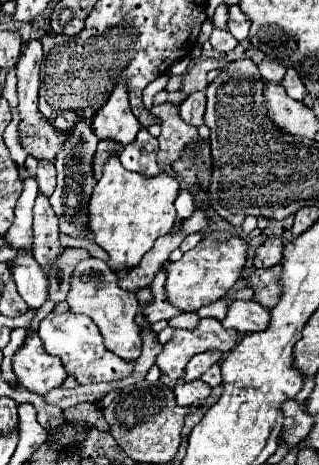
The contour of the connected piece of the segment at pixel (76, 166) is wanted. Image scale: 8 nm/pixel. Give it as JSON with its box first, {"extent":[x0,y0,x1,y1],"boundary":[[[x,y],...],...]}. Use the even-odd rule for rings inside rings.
{"extent":[50,118,98,240],"boundary":[[[82,118],[74,128],[64,132],[64,142],[54,158],[56,172],[58,172],[58,186],[56,186],[54,194],[50,196],[50,204],[60,220],[60,232],[64,232],[72,238],[82,238],[82,240],[92,238],[92,234],[88,230],[88,202],[90,202],[92,190],[96,186],[96,178],[92,172],[96,144],[98,144],[98,136],[94,134],[90,122]]]}

